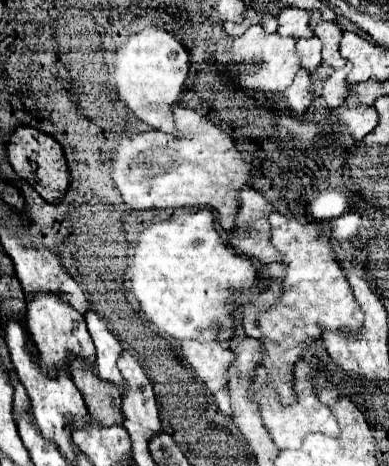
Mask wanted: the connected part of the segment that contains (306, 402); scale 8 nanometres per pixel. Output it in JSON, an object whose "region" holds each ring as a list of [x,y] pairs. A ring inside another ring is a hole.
{"region":[[[304,361],[296,363],[296,367],[294,367],[294,393],[296,393],[296,403],[284,407],[278,401],[278,397],[274,393],[274,387],[266,383],[266,371],[262,367],[256,369],[256,377],[254,377],[252,385],[250,385],[248,397],[260,405],[262,421],[264,421],[264,425],[266,425],[266,429],[268,429],[268,433],[270,433],[270,437],[272,437],[272,441],[274,441],[274,445],[278,449],[296,449],[302,443],[304,435],[314,433],[314,431],[320,431],[320,433],[330,435],[330,437],[336,437],[340,433],[338,431],[336,417],[332,415],[332,411],[324,403],[318,401],[318,397],[314,393],[316,389],[314,389],[312,381],[308,379],[308,373],[310,371],[306,369],[306,363]]]}

